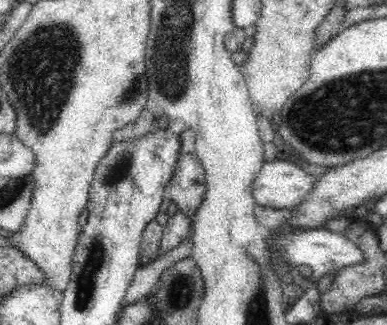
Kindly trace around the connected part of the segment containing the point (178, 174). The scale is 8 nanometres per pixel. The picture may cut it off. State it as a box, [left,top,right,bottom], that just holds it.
[168,128,207,223]

